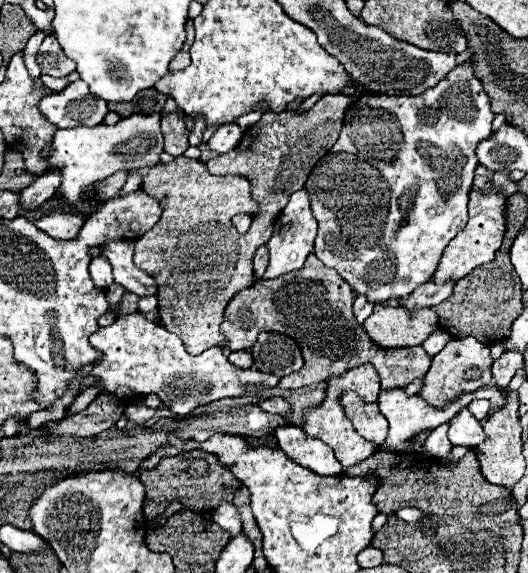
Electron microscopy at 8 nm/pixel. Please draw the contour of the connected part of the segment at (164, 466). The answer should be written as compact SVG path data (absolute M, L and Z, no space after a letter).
M190 450L184 454L162 458L154 470L144 470L140 474L140 482L146 488L144 516L148 522L154 522L174 500L198 514L212 512L218 508L218 504L232 502L236 490L242 486L242 482L236 480L236 476L232 476L230 468L220 464L218 456L208 454L204 450Z

